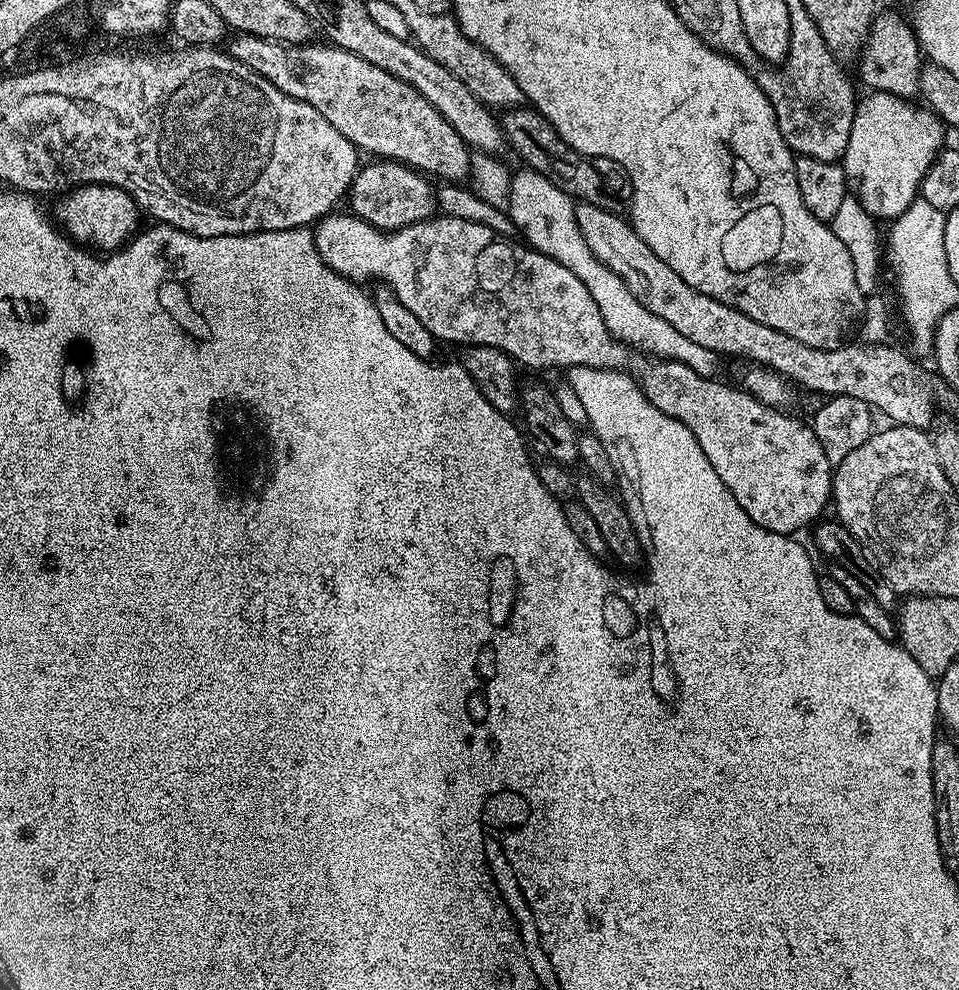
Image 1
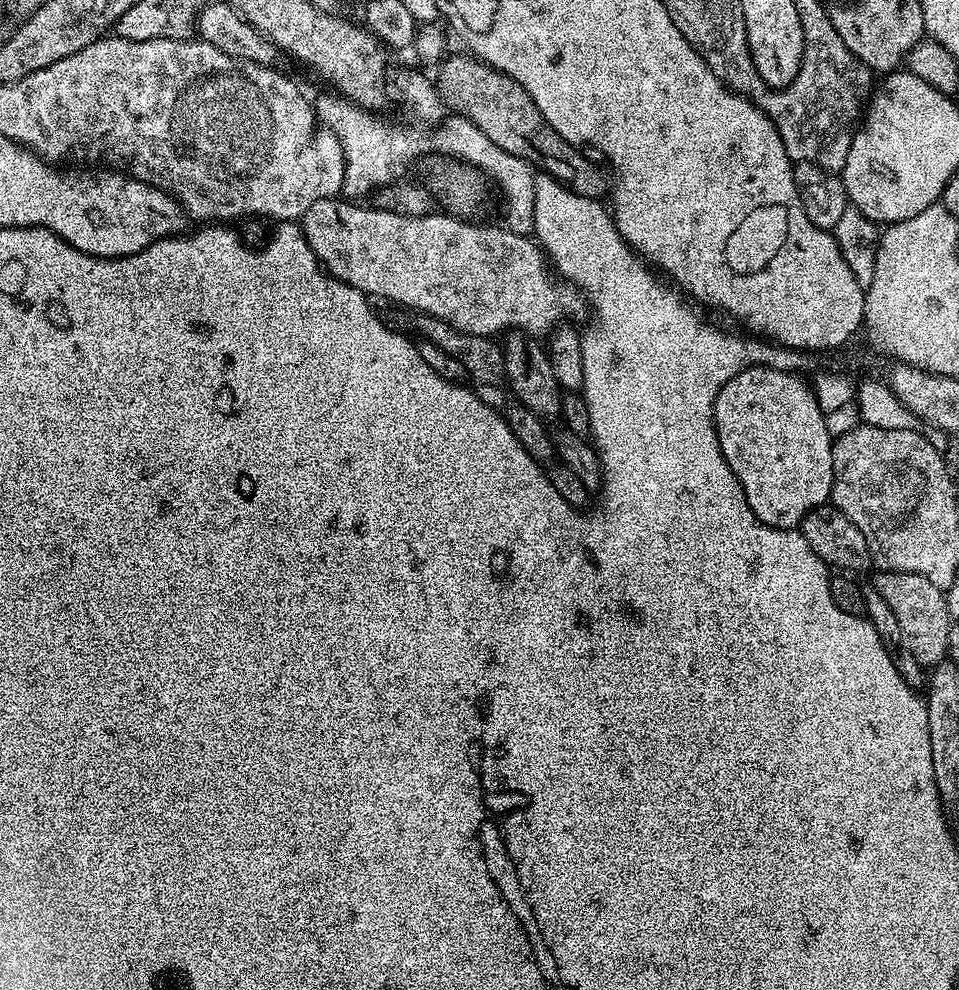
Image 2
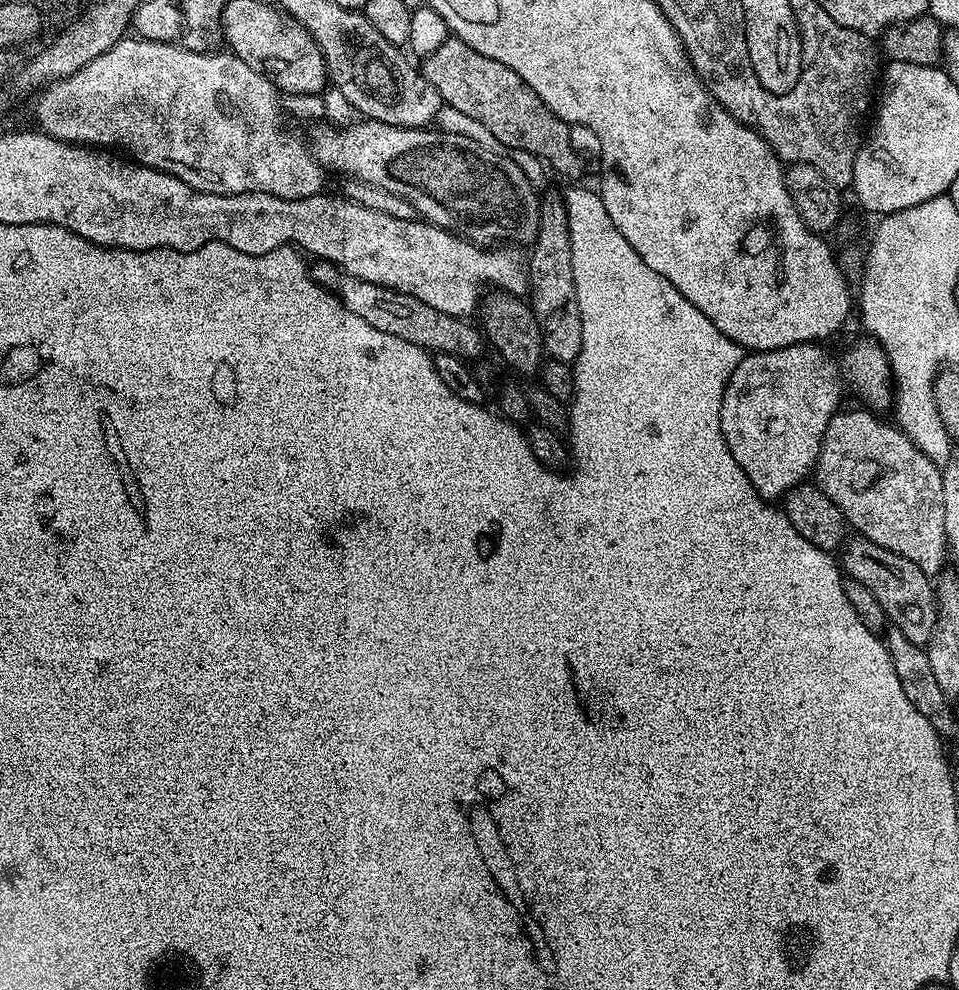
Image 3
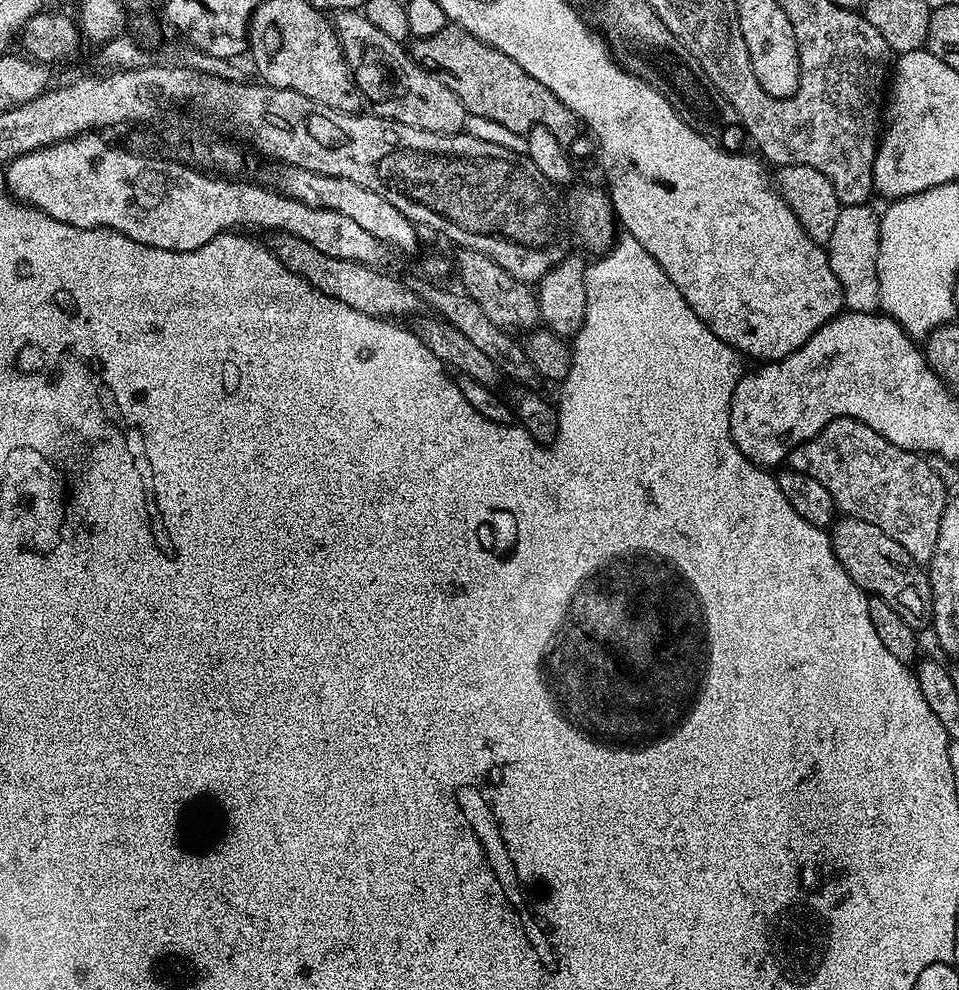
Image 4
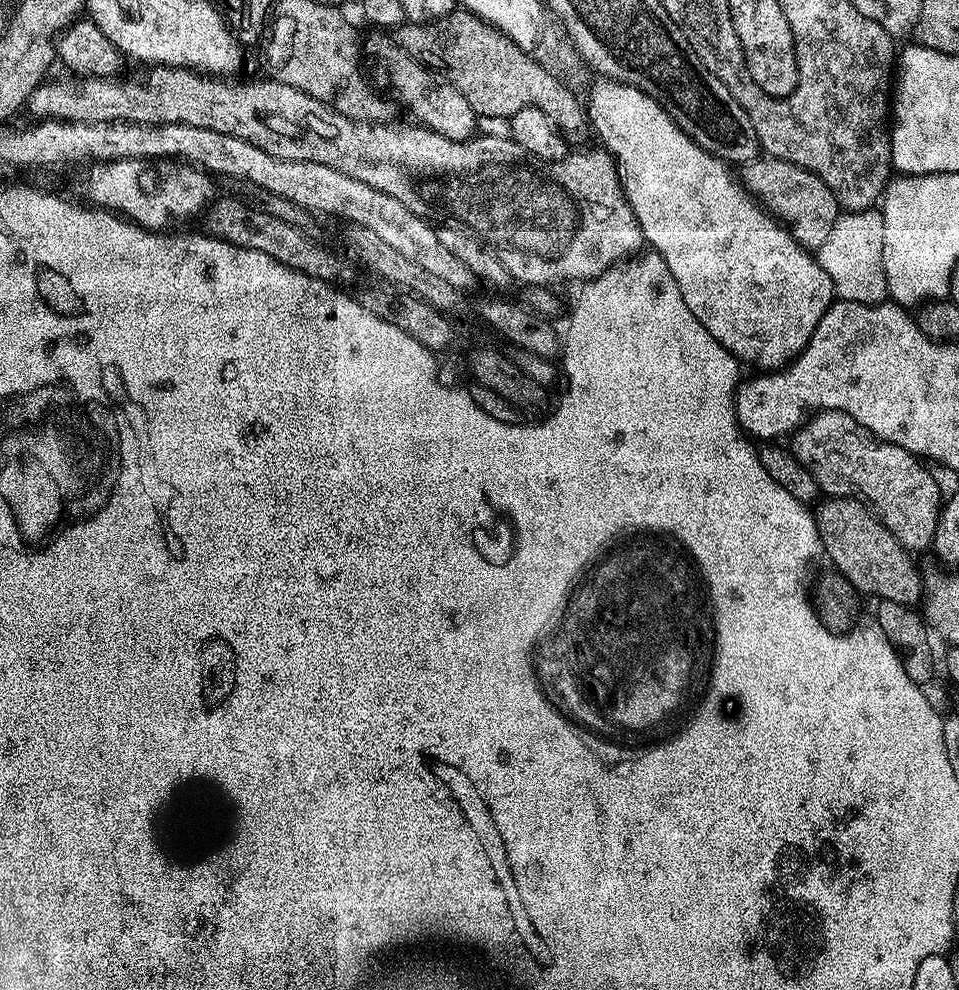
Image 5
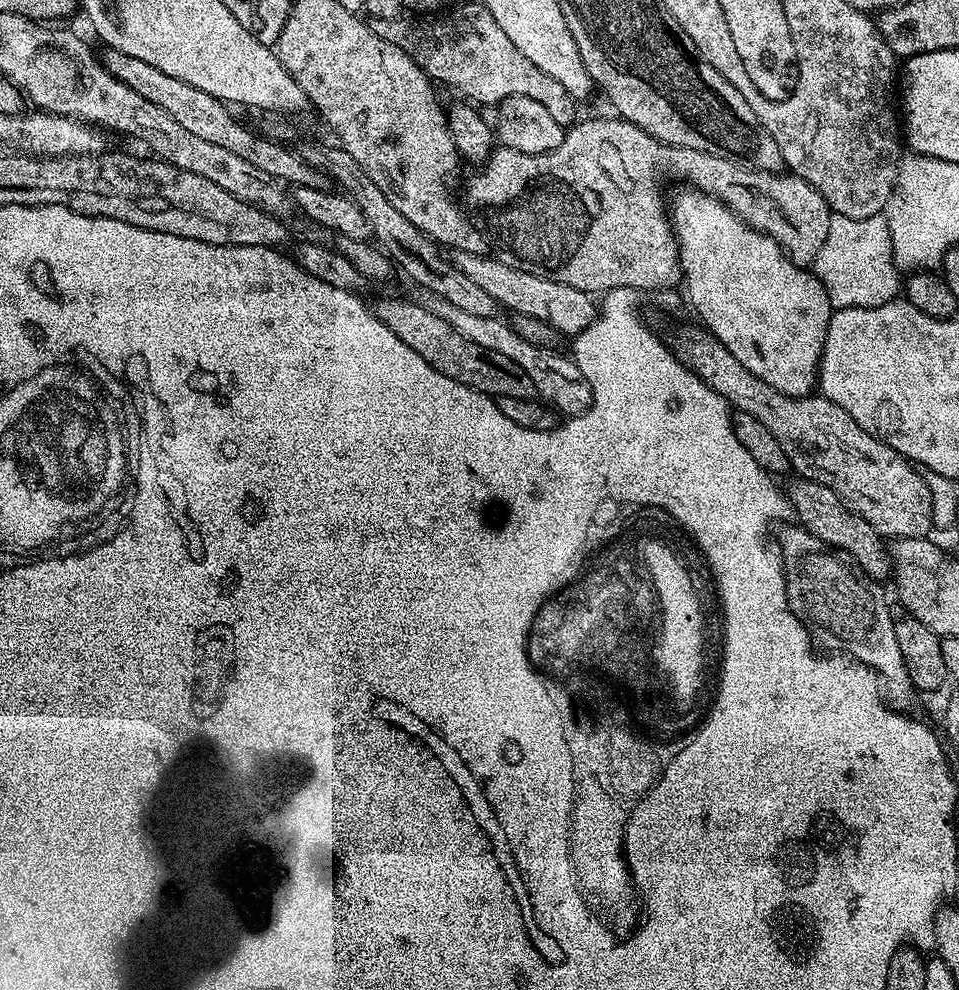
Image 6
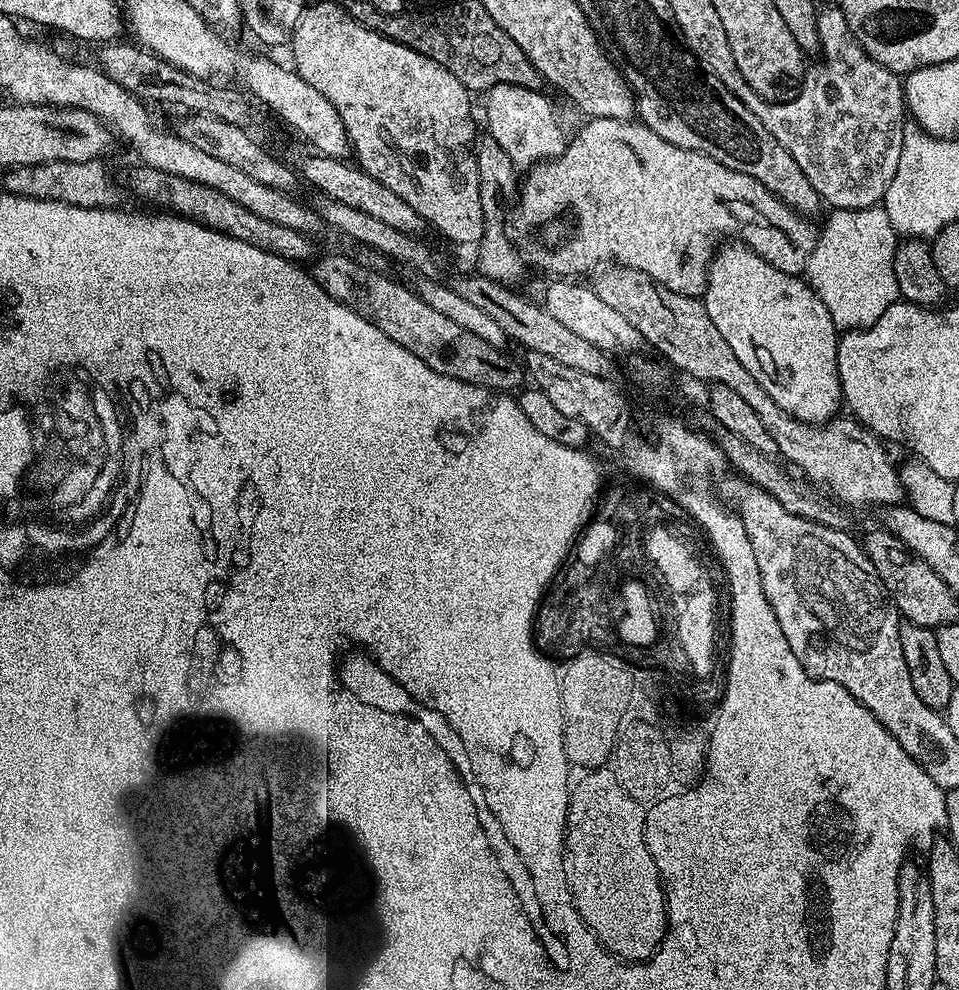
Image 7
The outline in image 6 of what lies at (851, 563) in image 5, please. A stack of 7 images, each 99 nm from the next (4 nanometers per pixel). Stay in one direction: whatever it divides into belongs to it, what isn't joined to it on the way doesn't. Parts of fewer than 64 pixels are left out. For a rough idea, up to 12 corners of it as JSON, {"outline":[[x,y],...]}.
{"outline":[[822,482],[786,487],[799,527],[887,581],[885,537]]}

